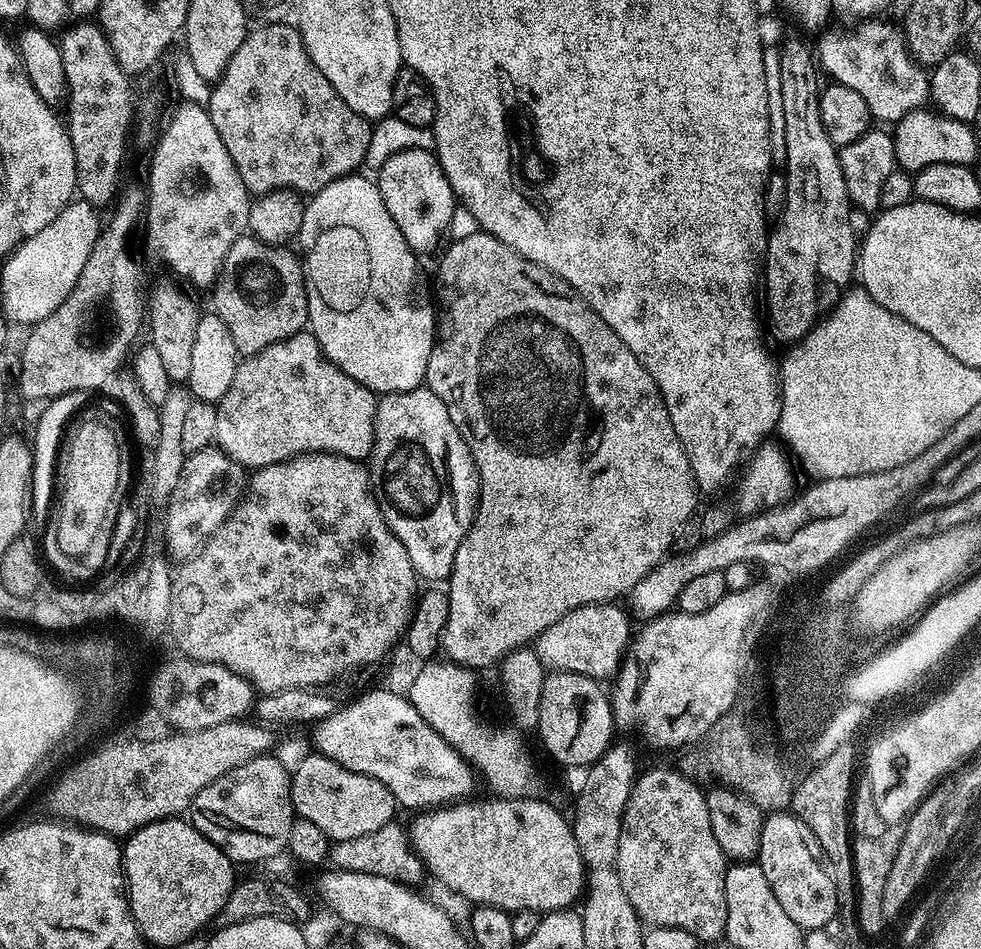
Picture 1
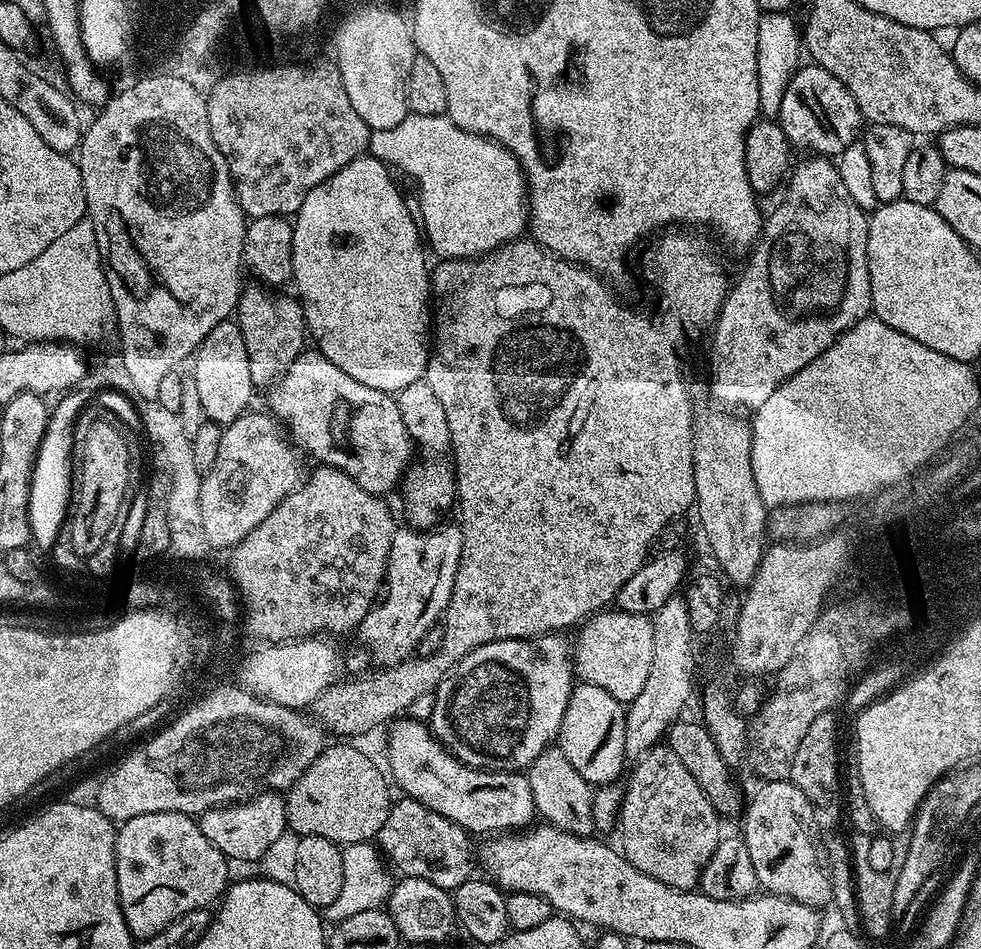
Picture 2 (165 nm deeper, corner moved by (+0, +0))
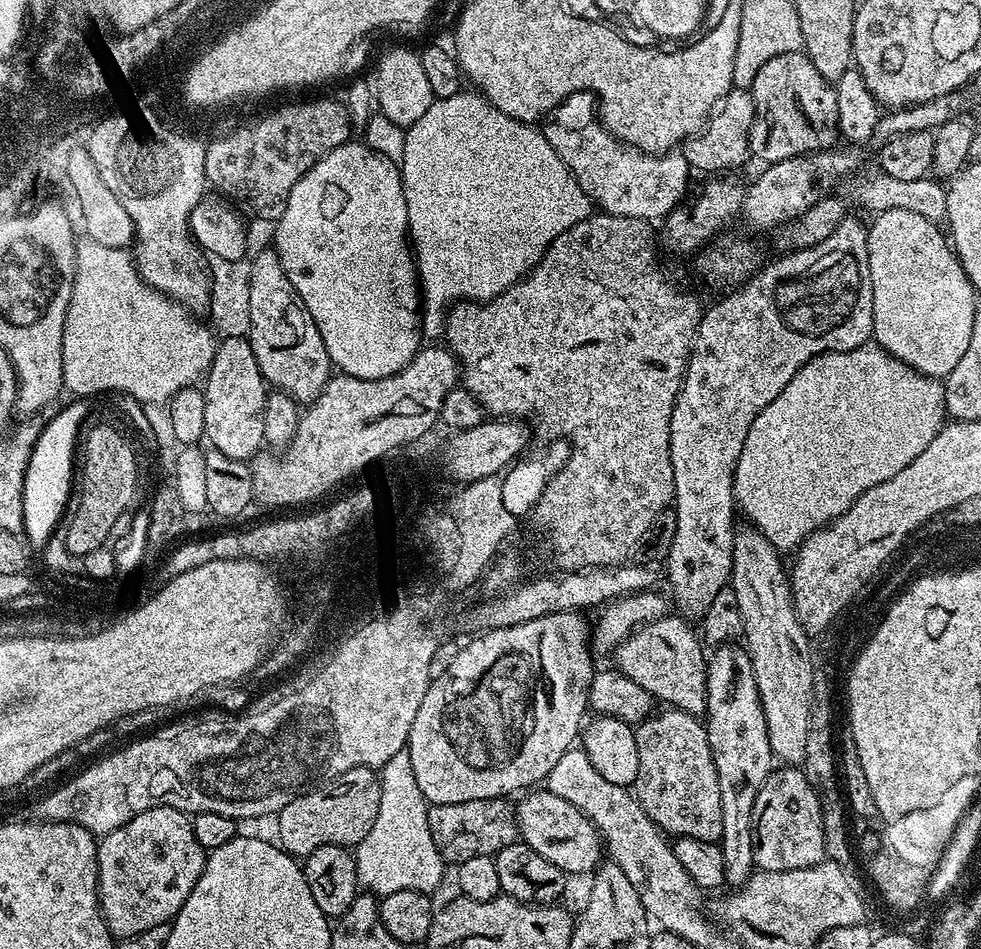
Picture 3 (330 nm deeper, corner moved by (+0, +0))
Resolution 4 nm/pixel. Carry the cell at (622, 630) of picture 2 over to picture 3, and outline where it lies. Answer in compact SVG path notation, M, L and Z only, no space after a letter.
M665 614L660 620L643 624L641 628L630 633L627 640L623 640L614 653L615 667L626 676L638 682L642 690L652 696L653 701L664 706L679 708L681 712L689 712L691 716L703 717L707 709L707 674L706 652L700 649L701 637L691 628L689 621L679 614Z

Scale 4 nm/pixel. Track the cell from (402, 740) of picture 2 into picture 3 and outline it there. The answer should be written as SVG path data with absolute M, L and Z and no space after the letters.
M540 790L529 791L523 797L525 800L515 805L516 824L520 828L519 839L528 844L534 854L542 854L546 862L554 862L554 866L566 874L591 873L601 863L602 841L590 818L586 818L578 806L570 806L566 798L558 798L558 794L547 790L536 791Z

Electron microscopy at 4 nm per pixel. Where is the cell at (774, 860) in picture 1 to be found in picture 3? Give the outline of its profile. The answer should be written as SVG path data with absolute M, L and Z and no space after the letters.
M780 766L758 790L752 815L754 862L759 871L806 870L825 860L820 799L806 774L796 766Z

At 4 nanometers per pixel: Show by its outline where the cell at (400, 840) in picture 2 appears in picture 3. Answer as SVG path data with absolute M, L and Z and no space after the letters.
M504 798L433 804L428 809L430 834L440 855L448 862L459 862L475 856L495 857L506 846L517 843L520 828L516 824L516 809Z

